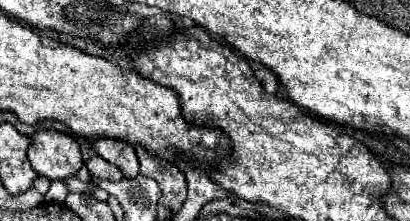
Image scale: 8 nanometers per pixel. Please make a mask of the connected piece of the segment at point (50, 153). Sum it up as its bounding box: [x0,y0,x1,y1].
[27,129,83,181]

